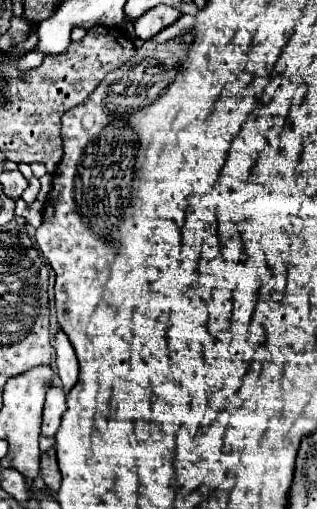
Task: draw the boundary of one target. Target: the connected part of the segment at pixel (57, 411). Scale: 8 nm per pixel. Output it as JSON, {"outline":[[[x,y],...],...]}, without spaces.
{"outline":[[[51,386],[47,390],[45,410],[43,410],[43,436],[53,438],[61,426],[61,418],[67,410],[67,394],[59,386]]]}

